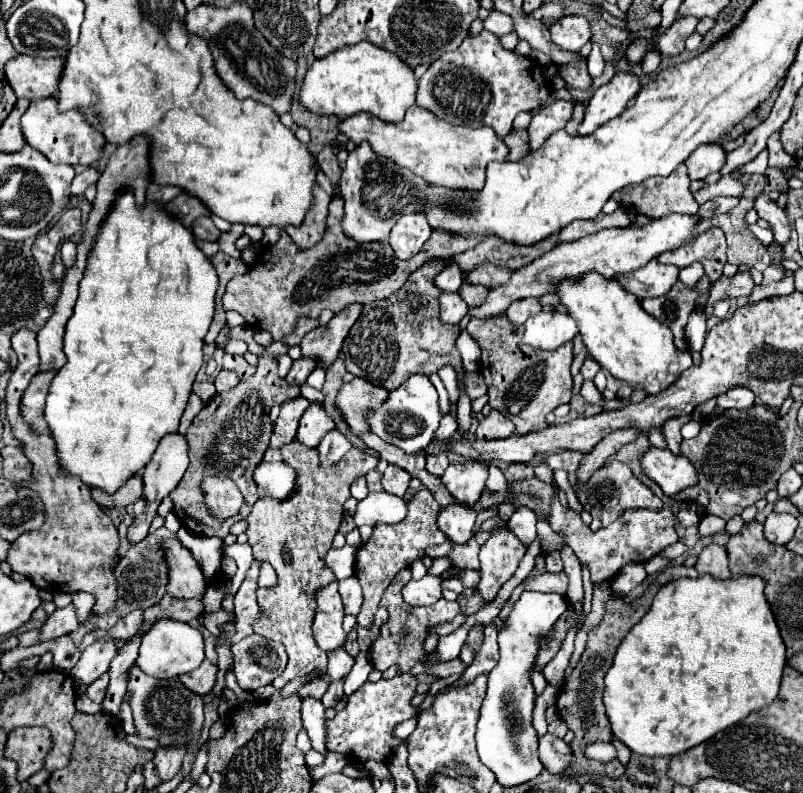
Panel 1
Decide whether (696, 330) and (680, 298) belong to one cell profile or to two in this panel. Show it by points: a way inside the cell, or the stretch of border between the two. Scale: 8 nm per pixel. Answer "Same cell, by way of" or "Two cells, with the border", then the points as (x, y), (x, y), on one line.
Two cells, with the border (689, 351), (689, 346), (685, 337), (685, 329), (689, 317), (691, 316), (691, 313), (697, 307)

